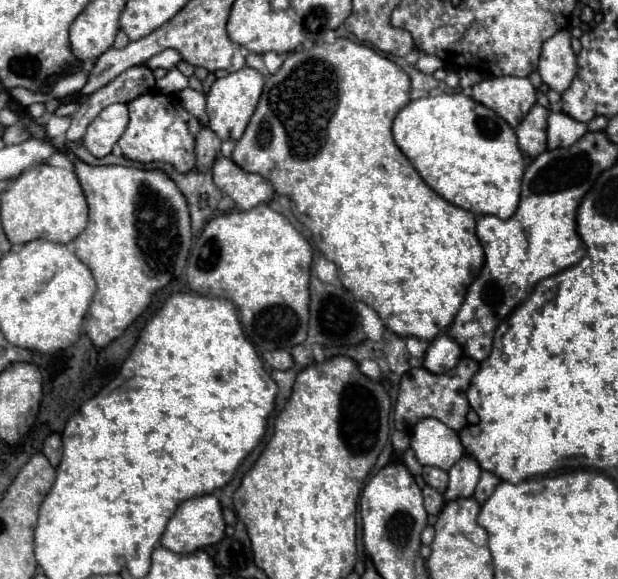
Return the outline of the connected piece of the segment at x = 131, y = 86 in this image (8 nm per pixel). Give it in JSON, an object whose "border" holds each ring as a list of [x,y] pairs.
{"border":[[[144,64],[132,66],[124,70],[120,76],[116,76],[112,82],[90,94],[78,108],[78,112],[72,116],[72,124],[66,132],[66,140],[80,142],[88,124],[92,118],[96,118],[106,106],[114,102],[130,102],[132,98],[138,98],[140,94],[146,94],[154,88],[154,76],[152,70]]]}

